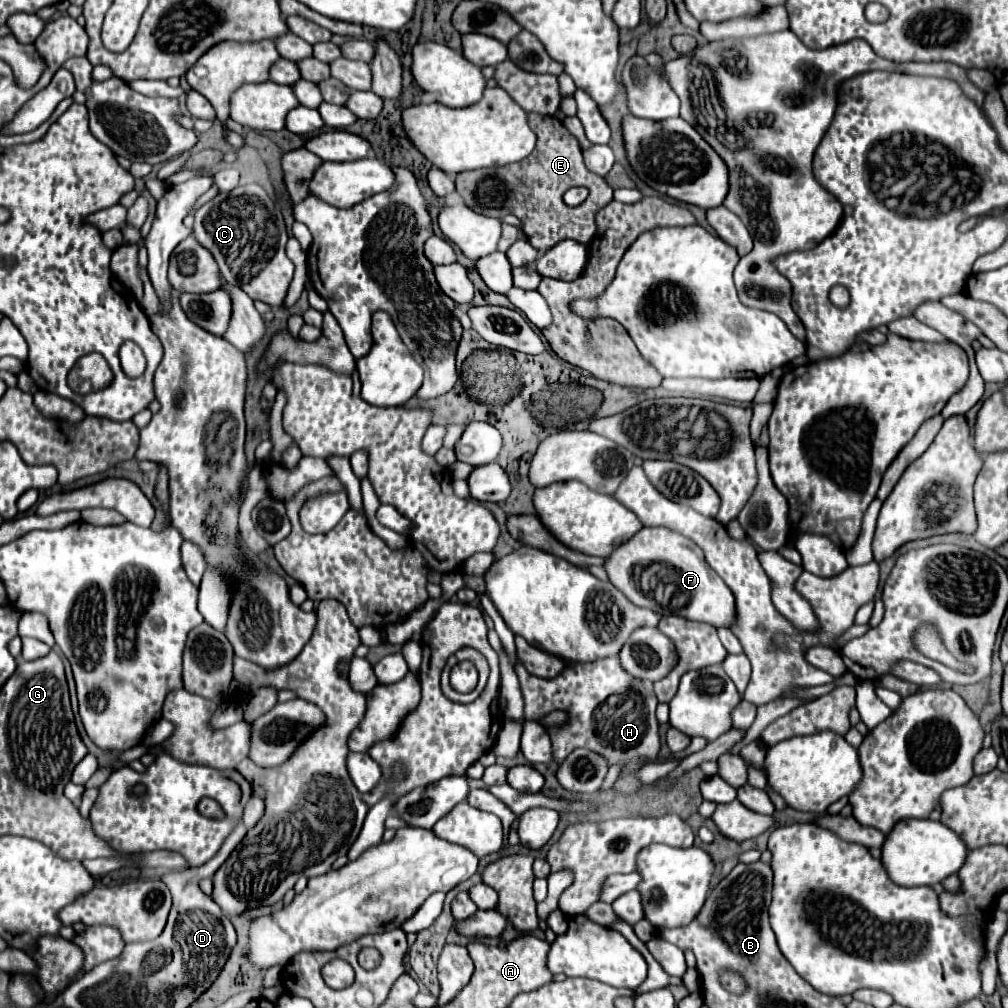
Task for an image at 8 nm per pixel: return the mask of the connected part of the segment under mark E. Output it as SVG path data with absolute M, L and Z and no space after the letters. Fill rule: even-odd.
M527 114L527 120L537 136L533 154L529 154L529 158L523 158L521 164L461 172L455 178L457 192L477 214L503 218L505 212L517 216L523 224L523 232L529 244L533 244L533 248L537 248L541 254L567 238L589 244L595 236L595 214L613 200L613 190L605 182L605 178L585 168L577 138L563 126L557 116ZM571 186L589 188L587 200L577 208L571 208L563 202L563 194Z

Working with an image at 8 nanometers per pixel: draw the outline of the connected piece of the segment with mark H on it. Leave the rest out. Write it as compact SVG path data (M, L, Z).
M617 656L601 658L595 662L573 662L567 664L561 674L555 678L539 678L529 674L521 662L517 662L515 672L521 682L521 692L525 698L525 720L543 720L549 712L553 710L563 710L567 712L569 720L563 726L547 726L545 730L549 732L549 738L553 742L553 760L559 762L563 760L573 748L589 748L601 756L607 758L609 764L617 762L629 762L629 760L657 760L659 756L659 722L655 718L655 708L657 708L657 698L653 692L653 682L649 680L637 680L629 676L621 666Z

